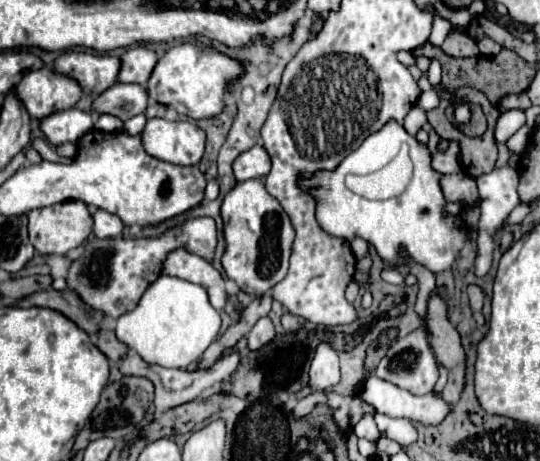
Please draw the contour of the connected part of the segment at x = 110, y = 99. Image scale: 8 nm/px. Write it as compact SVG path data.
M113 84L93 102L93 112L117 116L121 122L143 114L147 108L145 88L139 84Z

